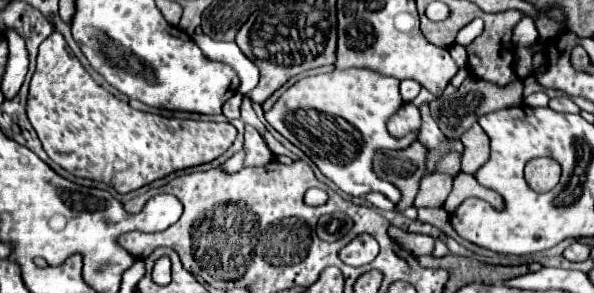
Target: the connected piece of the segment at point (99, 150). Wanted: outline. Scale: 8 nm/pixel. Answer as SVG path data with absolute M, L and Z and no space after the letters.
M57 31L39 47L27 117L43 149L57 165L69 173L79 169L79 177L103 181L119 193L129 193L169 173L209 163L221 157L237 135L231 123L169 119L129 107L129 103L113 97L93 81L81 61L67 51L67 43Z

